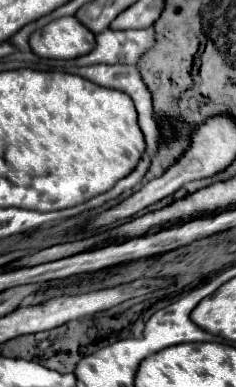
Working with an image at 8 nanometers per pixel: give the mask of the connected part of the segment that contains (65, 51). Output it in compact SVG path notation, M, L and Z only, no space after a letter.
M65 16L37 30L31 36L29 44L37 56L71 60L89 54L95 48L97 40L95 32L85 28L85 24L81 24L75 16Z

